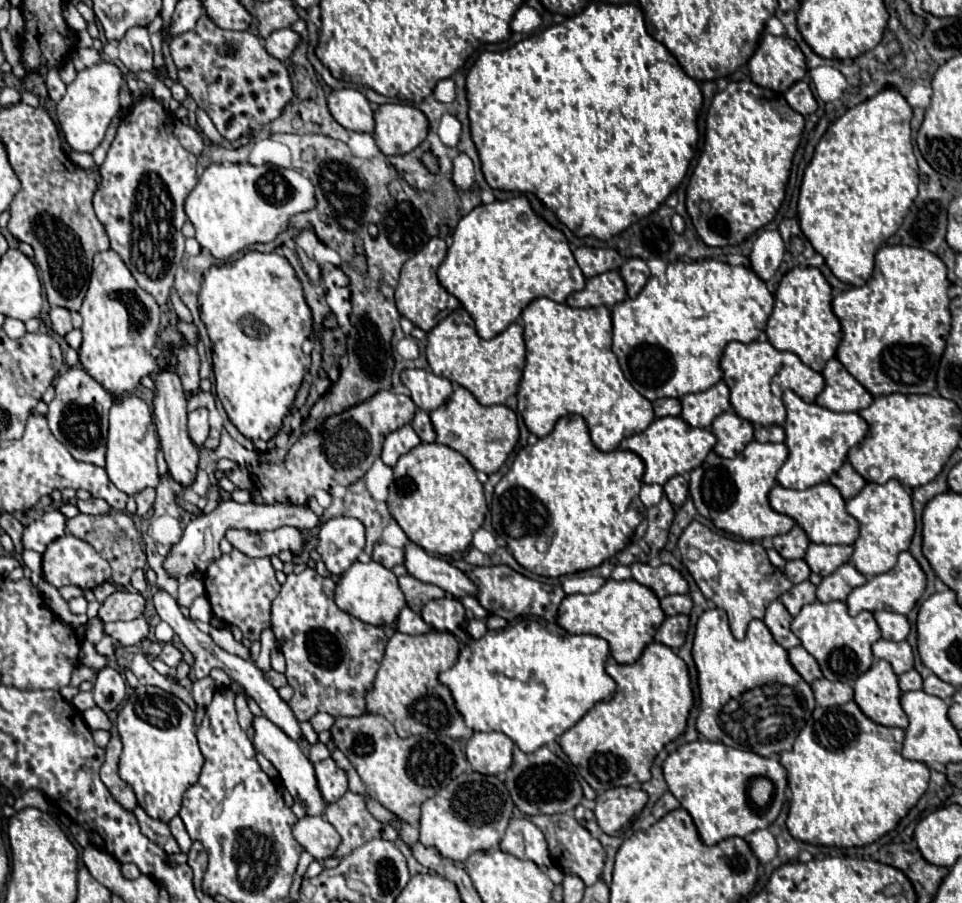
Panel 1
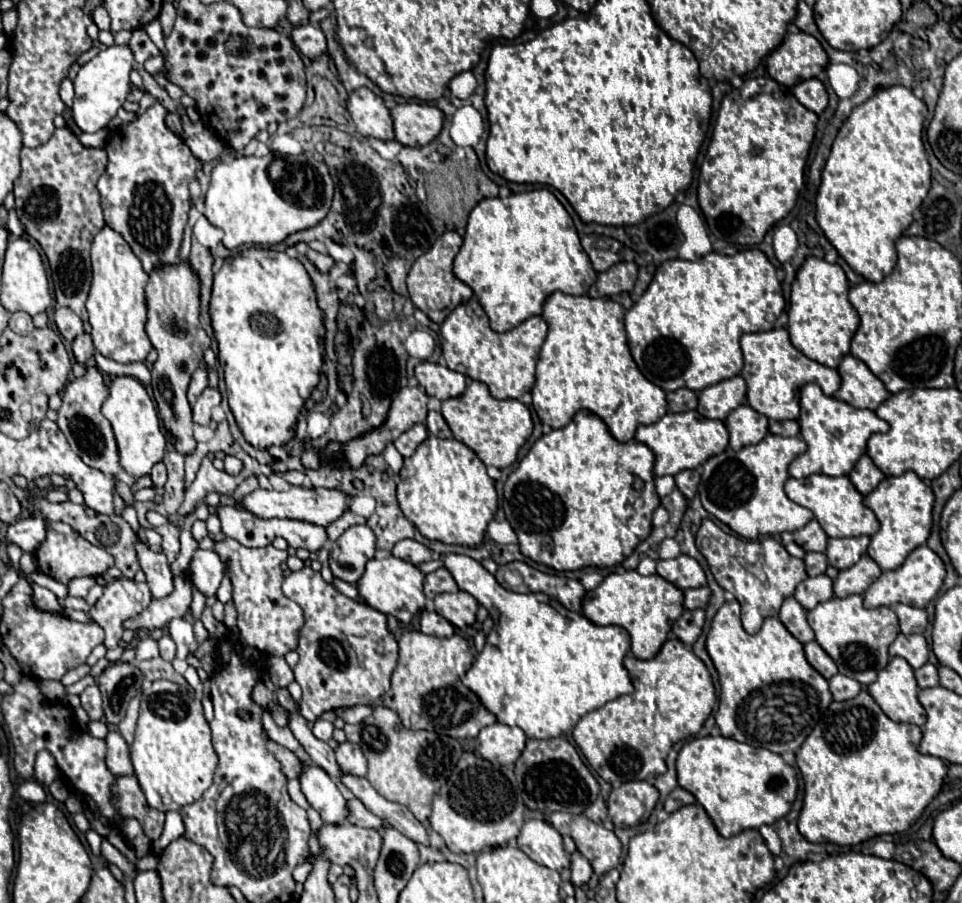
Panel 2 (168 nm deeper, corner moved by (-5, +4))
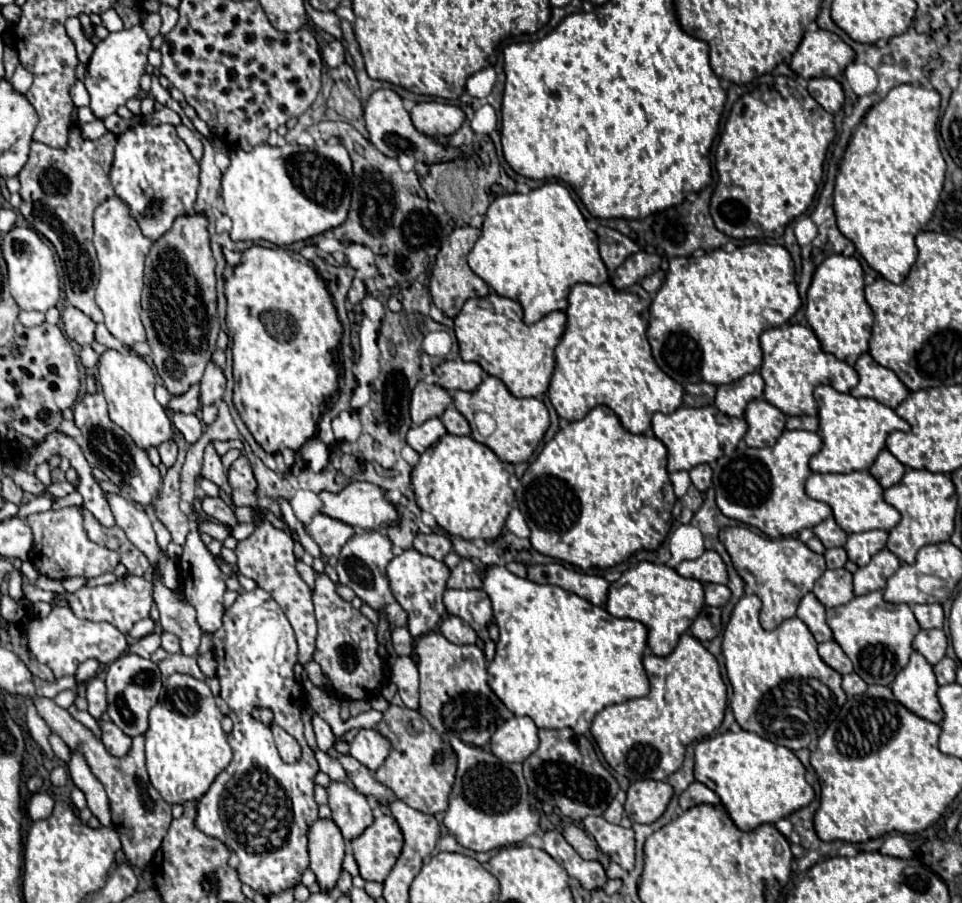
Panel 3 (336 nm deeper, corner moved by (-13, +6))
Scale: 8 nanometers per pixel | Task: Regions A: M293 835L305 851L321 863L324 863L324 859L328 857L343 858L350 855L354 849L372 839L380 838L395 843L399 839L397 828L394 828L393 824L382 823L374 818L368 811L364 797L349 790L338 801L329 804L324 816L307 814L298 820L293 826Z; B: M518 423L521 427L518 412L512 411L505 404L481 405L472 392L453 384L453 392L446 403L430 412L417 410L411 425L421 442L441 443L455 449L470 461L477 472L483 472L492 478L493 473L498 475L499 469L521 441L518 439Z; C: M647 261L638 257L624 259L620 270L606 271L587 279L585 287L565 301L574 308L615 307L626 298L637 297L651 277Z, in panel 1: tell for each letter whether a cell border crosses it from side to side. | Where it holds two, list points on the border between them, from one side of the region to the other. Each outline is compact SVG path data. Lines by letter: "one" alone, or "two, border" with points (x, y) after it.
A: two, border (322, 816), (336, 831), (340, 839), (334, 852), (335, 855)
B: two, border (429, 412), (429, 418), (436, 435), (435, 441)
C: two, border (619, 270), (625, 284), (628, 297)

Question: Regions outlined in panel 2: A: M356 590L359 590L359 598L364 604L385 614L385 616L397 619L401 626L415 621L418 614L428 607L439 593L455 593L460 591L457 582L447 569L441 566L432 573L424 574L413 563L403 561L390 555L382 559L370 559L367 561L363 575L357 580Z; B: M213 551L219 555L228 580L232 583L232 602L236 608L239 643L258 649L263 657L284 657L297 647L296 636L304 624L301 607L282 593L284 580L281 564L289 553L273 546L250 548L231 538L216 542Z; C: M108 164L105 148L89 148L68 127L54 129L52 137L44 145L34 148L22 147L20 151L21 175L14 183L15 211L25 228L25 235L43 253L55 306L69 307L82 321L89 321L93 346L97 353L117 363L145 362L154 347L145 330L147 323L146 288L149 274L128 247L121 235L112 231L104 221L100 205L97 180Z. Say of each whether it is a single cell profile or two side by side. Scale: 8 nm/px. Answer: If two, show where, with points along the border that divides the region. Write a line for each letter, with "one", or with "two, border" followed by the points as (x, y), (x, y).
A: two, border (426, 574), (423, 577), (422, 591), (424, 597), (429, 602)
B: one
C: two, border (105, 223), (94, 235), (89, 251), (91, 279), (85, 300), (88, 320)

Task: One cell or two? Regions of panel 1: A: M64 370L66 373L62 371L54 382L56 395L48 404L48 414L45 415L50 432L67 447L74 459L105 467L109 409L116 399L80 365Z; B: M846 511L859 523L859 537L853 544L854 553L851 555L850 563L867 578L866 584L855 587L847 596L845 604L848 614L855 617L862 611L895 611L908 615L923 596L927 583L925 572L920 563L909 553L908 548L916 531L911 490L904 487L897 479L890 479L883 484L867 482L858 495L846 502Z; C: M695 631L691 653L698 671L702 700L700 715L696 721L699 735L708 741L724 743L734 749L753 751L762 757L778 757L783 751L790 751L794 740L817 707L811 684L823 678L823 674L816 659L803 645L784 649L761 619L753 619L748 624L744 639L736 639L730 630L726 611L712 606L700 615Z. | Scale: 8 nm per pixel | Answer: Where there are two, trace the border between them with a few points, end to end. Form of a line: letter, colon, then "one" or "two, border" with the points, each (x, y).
A: one
B: two, border (908, 551), (904, 550), (897, 557), (895, 565), (886, 572), (873, 574), (867, 578)
C: two, border (788, 650), (787, 657), (789, 663), (810, 684)

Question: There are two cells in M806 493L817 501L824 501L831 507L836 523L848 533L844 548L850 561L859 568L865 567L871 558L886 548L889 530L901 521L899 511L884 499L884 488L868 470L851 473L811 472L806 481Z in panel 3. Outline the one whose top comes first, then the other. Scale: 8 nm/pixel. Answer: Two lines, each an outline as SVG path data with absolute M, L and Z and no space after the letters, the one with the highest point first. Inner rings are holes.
M868 470L851 473L811 472L806 481L806 493L831 507L832 516L845 533L860 533L874 529L888 531L901 521L899 511L884 499L884 488Z
M883 529L848 534L844 546L848 559L856 563L859 568L865 567L875 554L886 548L888 538L888 531Z

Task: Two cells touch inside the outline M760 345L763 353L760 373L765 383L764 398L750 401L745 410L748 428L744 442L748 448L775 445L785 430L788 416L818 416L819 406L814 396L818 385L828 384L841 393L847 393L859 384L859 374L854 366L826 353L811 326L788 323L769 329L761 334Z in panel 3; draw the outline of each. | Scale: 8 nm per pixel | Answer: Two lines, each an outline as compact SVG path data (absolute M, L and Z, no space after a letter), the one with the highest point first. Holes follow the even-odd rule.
M788 323L769 329L761 334L760 345L763 353L760 373L765 383L764 399L786 416L818 416L819 406L814 390L820 384L831 385L841 393L851 392L859 384L859 374L854 366L826 353L811 326Z
M764 398L750 401L744 414L748 424L744 442L748 448L775 445L785 430L787 417L778 407L771 405Z

